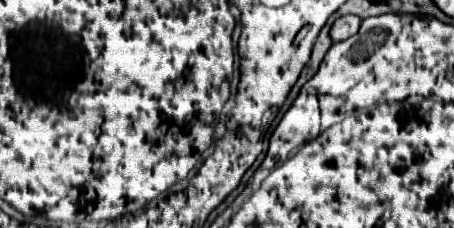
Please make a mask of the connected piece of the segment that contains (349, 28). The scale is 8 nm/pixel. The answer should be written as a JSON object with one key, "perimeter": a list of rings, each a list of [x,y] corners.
{"perimeter":[[[342,16],[342,18],[338,18],[336,22],[334,22],[334,26],[332,26],[332,30],[330,30],[330,36],[332,36],[332,40],[334,42],[342,42],[342,40],[346,40],[346,38],[350,38],[352,34],[356,34],[358,32],[358,28],[360,28],[360,18],[356,18],[356,16]]]}

